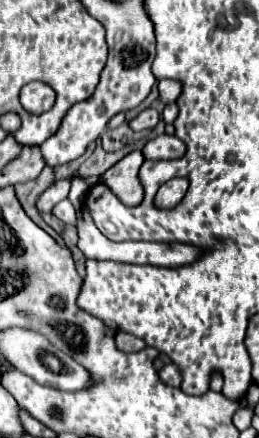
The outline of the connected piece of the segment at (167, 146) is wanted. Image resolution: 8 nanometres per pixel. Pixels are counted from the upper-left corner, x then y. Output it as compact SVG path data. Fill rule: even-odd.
M166 133L150 140L144 146L144 158L146 160L174 160L180 158L186 152L186 146L180 138Z

